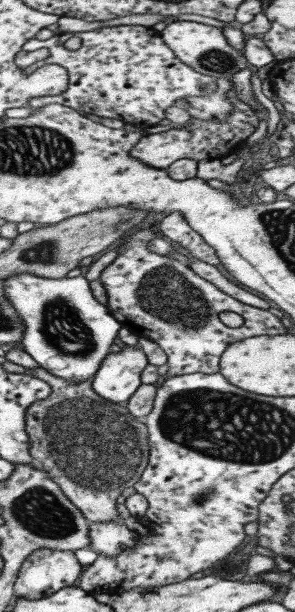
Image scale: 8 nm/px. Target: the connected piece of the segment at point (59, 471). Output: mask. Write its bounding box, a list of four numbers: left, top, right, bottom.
[26,367,149,521]

